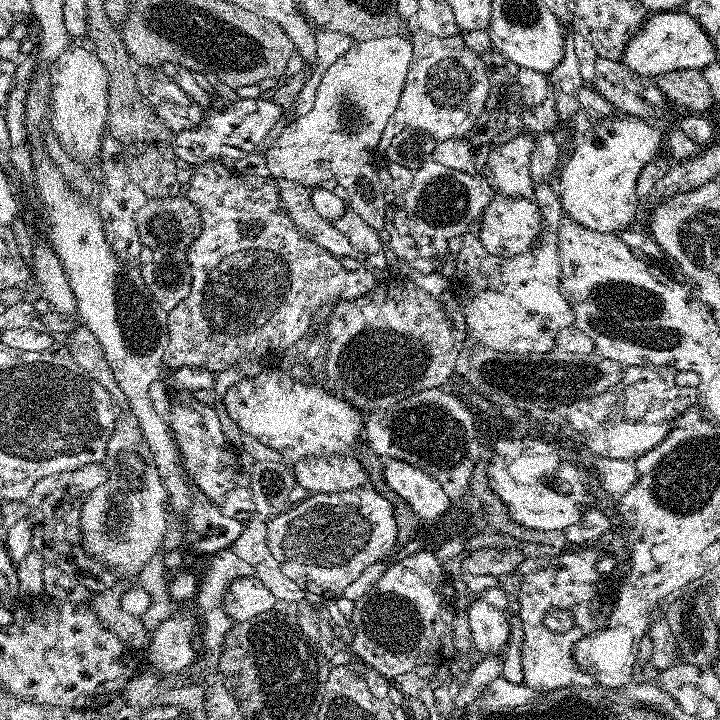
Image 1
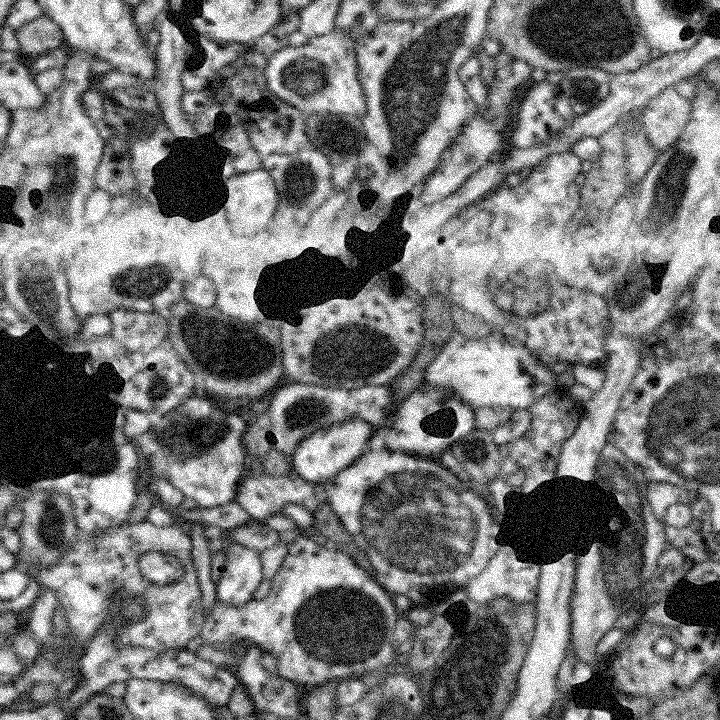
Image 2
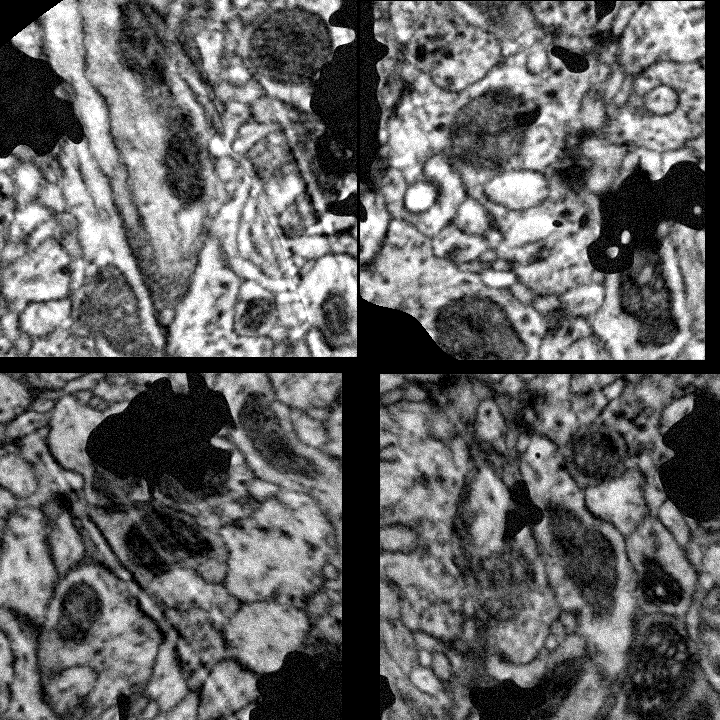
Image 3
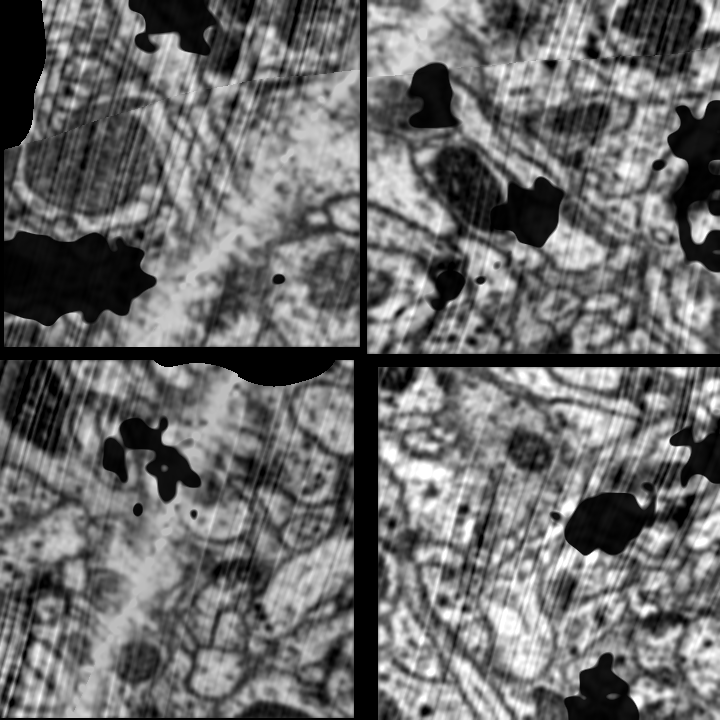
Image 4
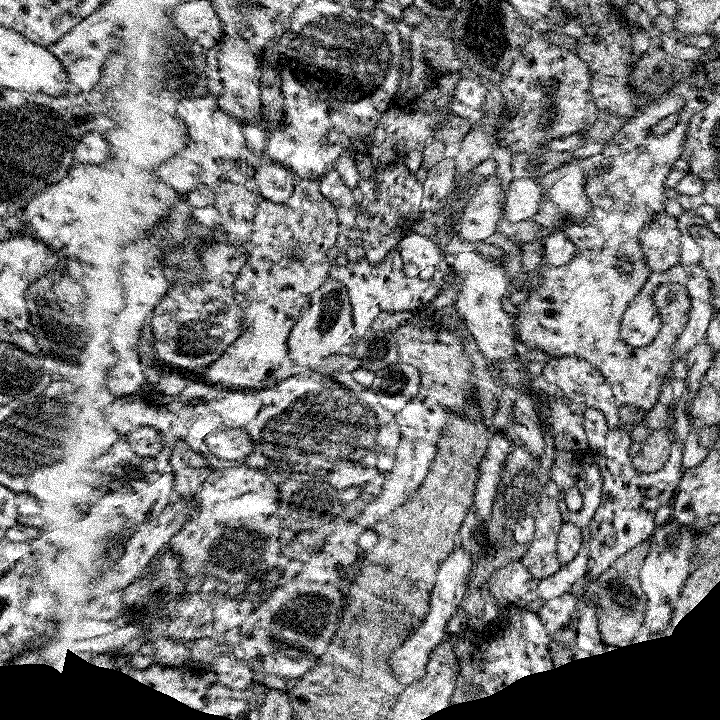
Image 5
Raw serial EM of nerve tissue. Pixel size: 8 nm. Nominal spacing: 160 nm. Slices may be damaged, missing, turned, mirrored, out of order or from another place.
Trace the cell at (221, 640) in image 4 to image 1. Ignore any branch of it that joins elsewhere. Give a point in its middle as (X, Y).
(545, 155)

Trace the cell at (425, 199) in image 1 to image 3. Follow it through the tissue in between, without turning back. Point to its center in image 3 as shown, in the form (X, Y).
(588, 408)

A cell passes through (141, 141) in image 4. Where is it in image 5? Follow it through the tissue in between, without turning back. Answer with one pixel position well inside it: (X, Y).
(576, 316)

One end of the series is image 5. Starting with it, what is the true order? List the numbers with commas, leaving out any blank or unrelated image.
5, 3, 2, 1, 4

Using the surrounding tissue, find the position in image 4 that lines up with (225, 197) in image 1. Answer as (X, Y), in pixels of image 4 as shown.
(642, 640)

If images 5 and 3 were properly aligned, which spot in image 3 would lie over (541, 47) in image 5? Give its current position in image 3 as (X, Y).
(675, 348)

